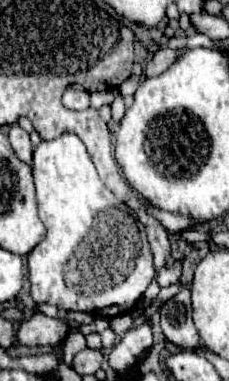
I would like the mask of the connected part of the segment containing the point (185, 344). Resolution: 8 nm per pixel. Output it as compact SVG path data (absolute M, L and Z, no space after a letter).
M182 285L180 293L168 299L160 309L160 325L170 343L180 349L194 349L200 345L200 335L192 323L190 287Z

